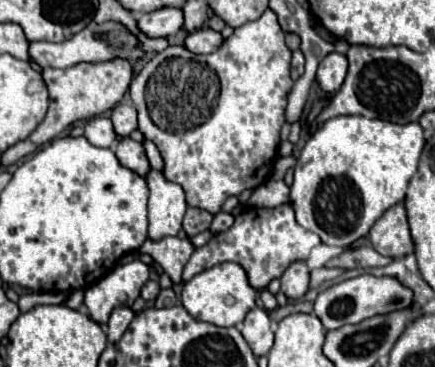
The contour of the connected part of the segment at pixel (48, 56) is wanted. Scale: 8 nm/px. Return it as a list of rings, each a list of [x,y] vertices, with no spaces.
[[[91,22],[87,24],[87,28],[83,28],[83,32],[75,34],[71,40],[55,44],[55,42],[31,42],[29,46],[29,56],[39,64],[39,66],[51,66],[51,68],[69,68],[75,66],[79,62],[89,62],[89,64],[97,64],[97,62],[107,62],[107,60],[115,60],[115,58],[125,58],[129,62],[133,62],[133,52],[139,50],[139,40],[133,32],[129,32],[127,26],[119,24],[119,22]]]

